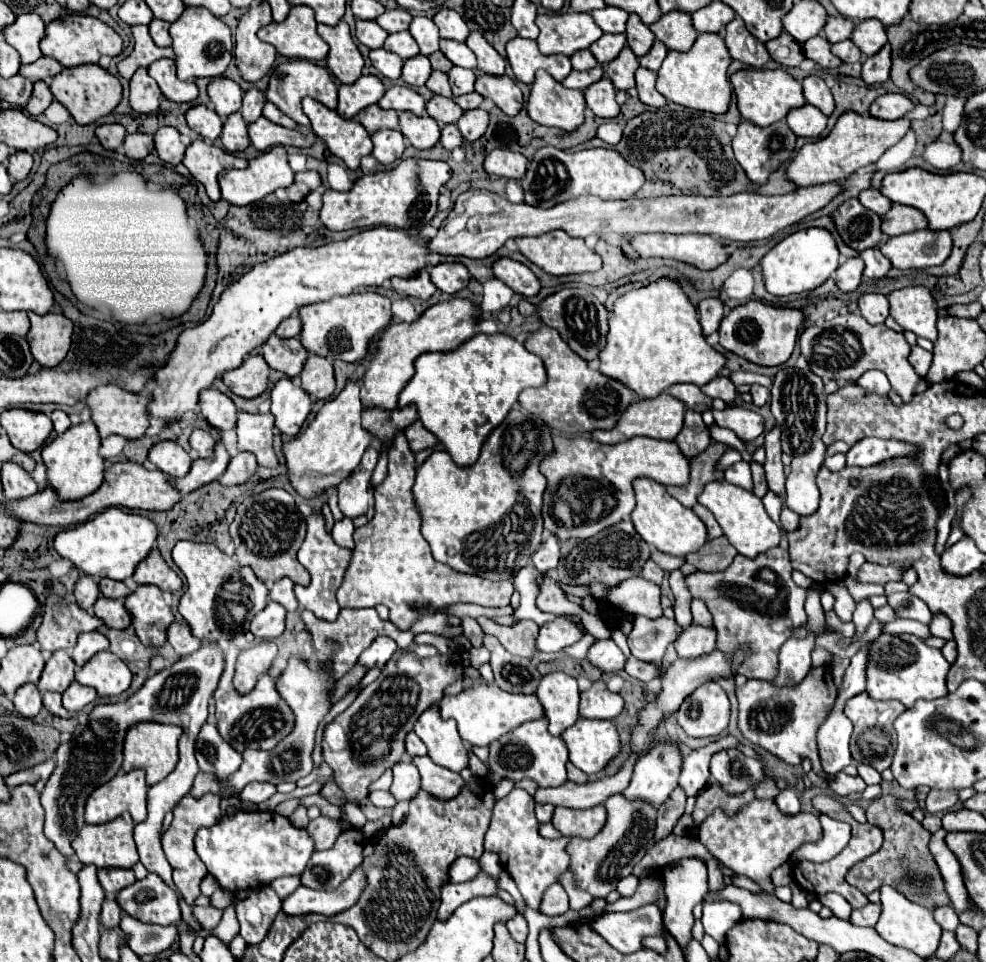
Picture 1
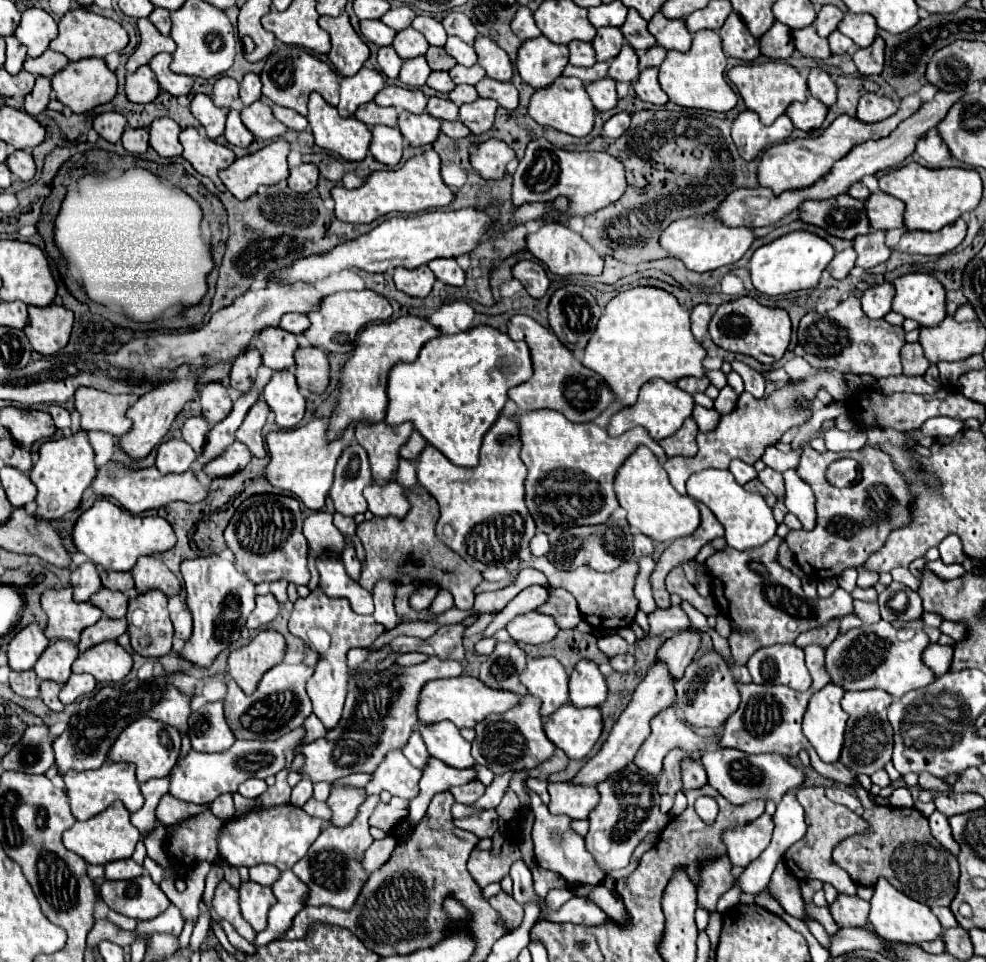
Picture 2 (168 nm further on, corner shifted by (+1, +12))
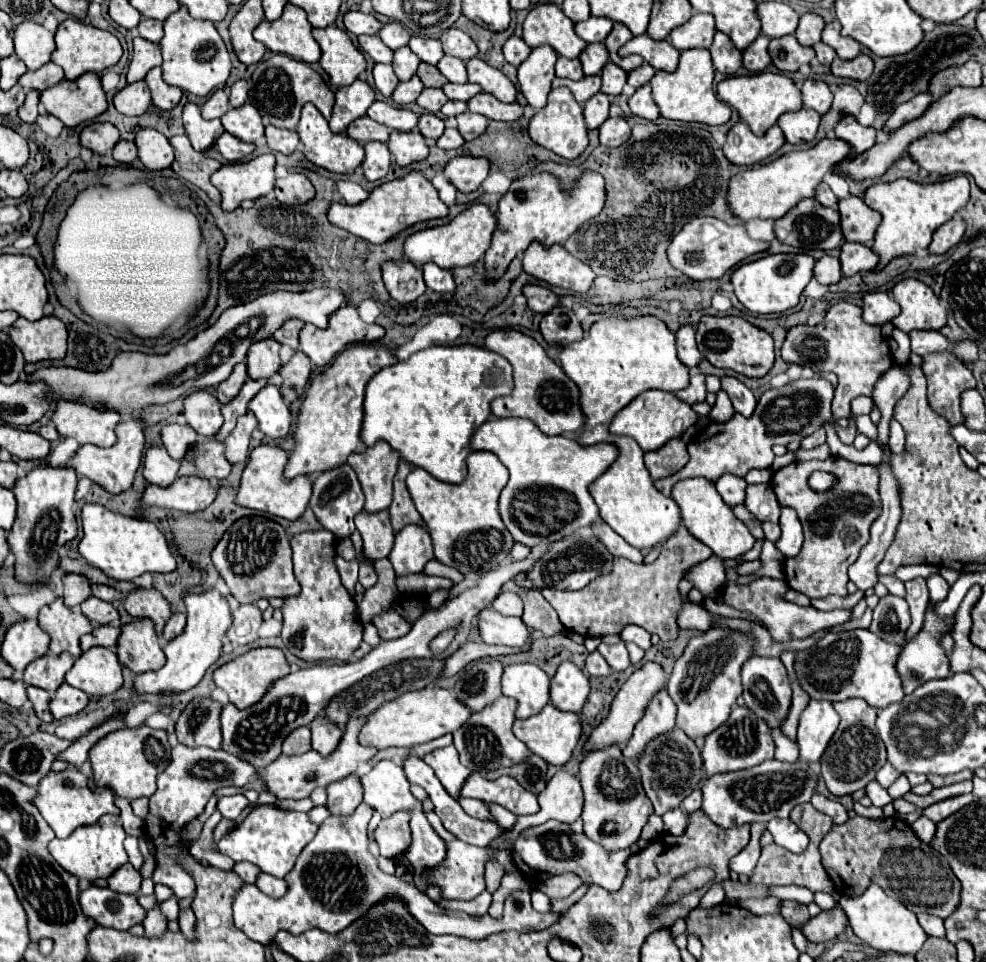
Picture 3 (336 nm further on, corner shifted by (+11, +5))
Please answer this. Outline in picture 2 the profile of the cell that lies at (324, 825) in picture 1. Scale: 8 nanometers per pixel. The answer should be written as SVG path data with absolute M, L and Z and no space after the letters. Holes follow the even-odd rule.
M332 785L328 805L332 809L332 823L338 827L350 825L358 813L358 807L366 799L366 789L350 785Z

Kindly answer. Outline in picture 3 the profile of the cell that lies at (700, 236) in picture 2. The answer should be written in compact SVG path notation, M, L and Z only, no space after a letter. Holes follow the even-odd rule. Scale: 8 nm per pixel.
M694 218L672 238L668 246L670 264L692 280L722 278L732 266L740 264L744 258L766 250L768 244L762 240L752 240L742 226L728 226L716 218Z

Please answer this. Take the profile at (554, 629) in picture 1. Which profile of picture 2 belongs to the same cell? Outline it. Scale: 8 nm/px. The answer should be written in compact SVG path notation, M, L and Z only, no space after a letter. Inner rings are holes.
M530 611L530 613L516 615L506 625L506 631L518 643L538 645L538 643L546 643L552 637L556 637L556 633L560 629L556 627L556 621L550 615L542 615L538 611Z

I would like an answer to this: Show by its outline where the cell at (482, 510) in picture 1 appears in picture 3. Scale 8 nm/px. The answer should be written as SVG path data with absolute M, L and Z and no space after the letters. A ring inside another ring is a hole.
M476 450L468 456L468 476L462 484L444 484L430 472L424 472L424 468L414 468L408 474L406 486L416 510L430 530L436 560L446 566L454 566L468 576L482 568L486 570L498 566L510 554L514 540L504 528L498 512L498 498L506 482L508 470L500 464L498 456L494 456L494 452Z

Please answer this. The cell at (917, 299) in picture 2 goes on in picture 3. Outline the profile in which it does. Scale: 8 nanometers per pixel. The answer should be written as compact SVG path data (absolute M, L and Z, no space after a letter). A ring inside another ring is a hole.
M916 278L900 280L892 288L892 296L900 304L900 308L902 308L900 314L896 316L896 320L892 320L892 324L896 328L900 328L902 332L912 332L912 330L940 330L946 324L946 310L940 306L940 300L932 292L932 288L928 288L924 282L916 280Z

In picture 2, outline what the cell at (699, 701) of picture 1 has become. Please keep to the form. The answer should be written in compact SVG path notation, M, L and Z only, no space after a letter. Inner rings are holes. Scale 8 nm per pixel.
M714 649L694 659L686 667L684 677L674 685L674 689L678 695L678 709L682 711L684 721L696 727L720 727L740 705L736 677L726 659Z

